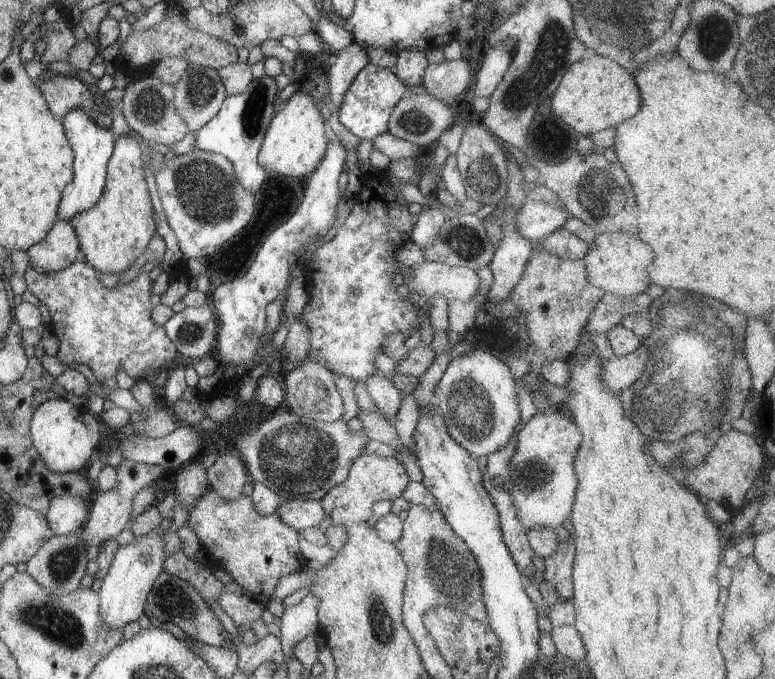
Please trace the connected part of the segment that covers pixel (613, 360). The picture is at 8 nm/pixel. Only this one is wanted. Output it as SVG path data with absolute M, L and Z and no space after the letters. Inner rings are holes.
M592 333L589 338L599 352L599 361L603 366L602 378L609 391L620 394L644 374L650 360L650 349L646 345L642 344L633 353L619 357L614 354L606 333Z

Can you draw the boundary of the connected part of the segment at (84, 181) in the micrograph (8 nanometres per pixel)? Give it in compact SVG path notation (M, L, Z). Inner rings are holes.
M83 109L71 110L62 120L66 138L73 150L73 179L62 191L58 205L57 220L71 221L74 216L91 209L105 189L107 164L115 150L116 135L110 126L100 127Z

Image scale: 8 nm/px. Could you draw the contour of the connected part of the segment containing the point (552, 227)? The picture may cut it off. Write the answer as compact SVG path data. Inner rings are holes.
M528 202L515 214L517 231L532 244L540 243L549 234L562 228L569 212L562 204Z

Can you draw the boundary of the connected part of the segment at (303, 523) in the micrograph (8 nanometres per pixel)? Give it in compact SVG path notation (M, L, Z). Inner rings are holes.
M314 499L284 501L275 513L282 522L299 532L310 527L318 528L321 520L326 516L321 501L315 501Z

